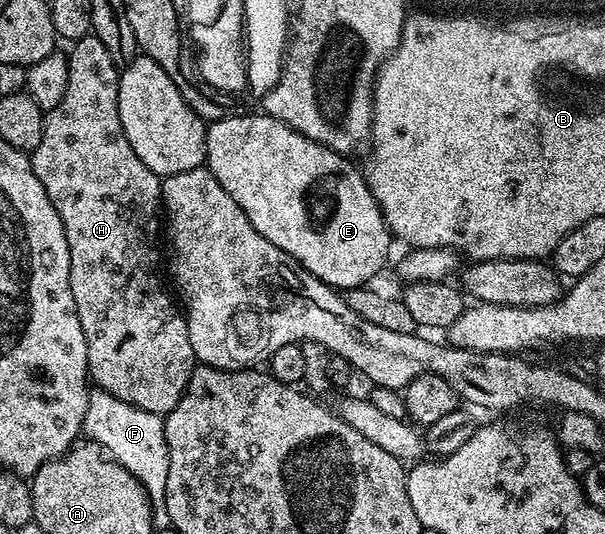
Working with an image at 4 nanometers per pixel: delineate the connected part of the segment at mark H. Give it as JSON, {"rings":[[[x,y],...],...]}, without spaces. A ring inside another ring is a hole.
{"rings":[[[91,34],[73,41],[69,48],[68,90],[64,90],[64,98],[60,98],[58,105],[45,113],[44,134],[40,146],[32,153],[34,173],[40,178],[52,206],[56,206],[60,222],[64,222],[72,298],[86,339],[89,379],[101,391],[140,410],[165,414],[186,393],[196,361],[183,309],[177,299],[170,297],[162,281],[164,264],[158,253],[162,180],[136,158],[136,150],[132,150],[124,134],[118,109],[120,66],[108,54],[104,42]]]}

